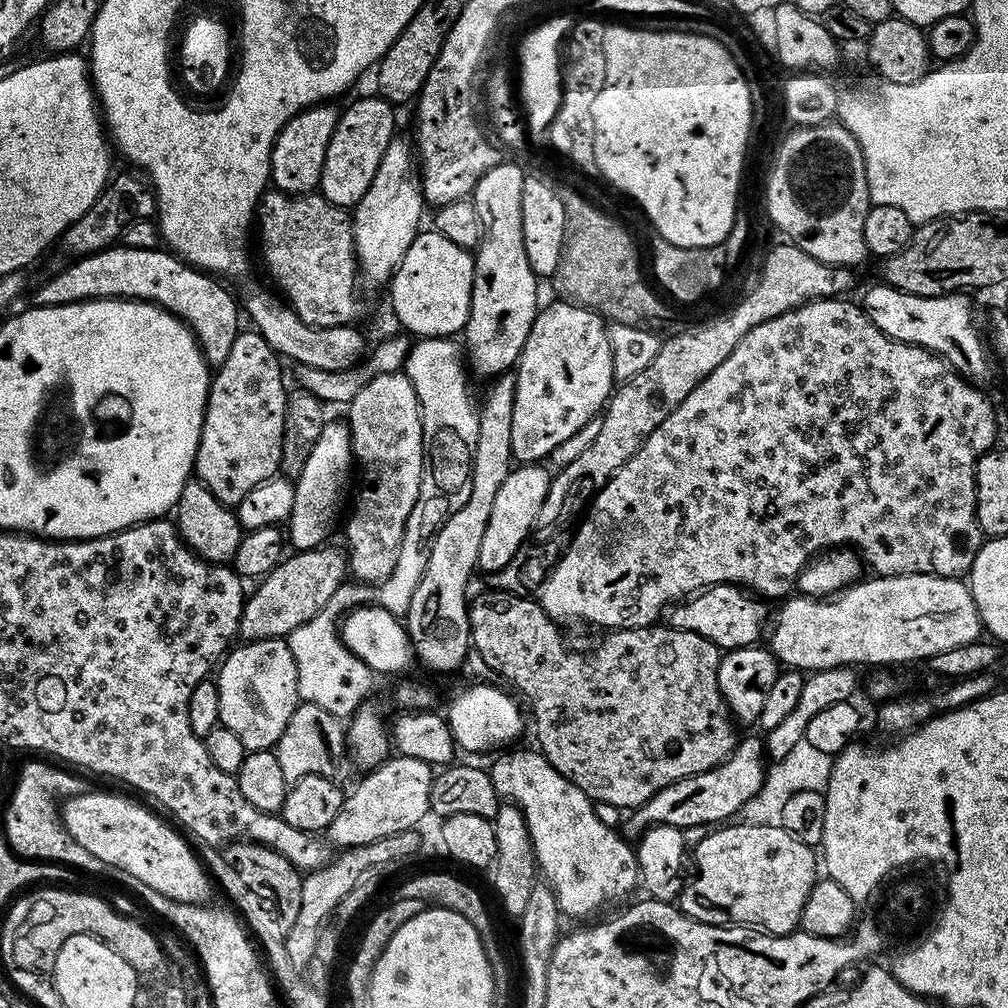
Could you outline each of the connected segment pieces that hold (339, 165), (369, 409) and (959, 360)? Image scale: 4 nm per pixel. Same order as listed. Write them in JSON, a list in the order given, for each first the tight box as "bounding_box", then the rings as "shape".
[{"bounding_box":[319,94,396,210],"shape":[[[371,94],[356,100],[348,109],[340,112],[330,146],[326,146],[326,162],[322,162],[319,195],[345,210],[351,209],[366,194],[370,182],[374,182],[374,170],[386,154],[386,146],[394,138],[396,116],[393,105],[383,96]]]},{"bounding_box":[346,371,423,582],"shape":[[[403,371],[382,374],[374,378],[346,406],[346,421],[352,438],[352,455],[364,475],[364,489],[356,496],[356,509],[348,520],[347,560],[350,572],[357,581],[374,580],[381,582],[395,570],[399,548],[402,546],[403,532],[407,518],[418,502],[419,486],[423,476],[423,426],[420,417],[418,395],[411,380]]]},{"bounding_box":[862,282,990,377],"shape":[[[877,282],[862,299],[862,307],[877,330],[885,332],[891,340],[900,340],[916,348],[924,348],[927,352],[935,352],[947,360],[957,373],[969,377],[980,376],[988,368],[990,352],[985,341],[984,344],[980,341],[980,332],[972,321],[972,304],[966,297],[964,294],[919,296]]]}]

